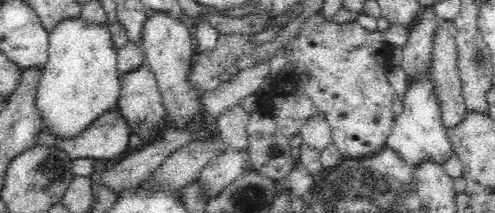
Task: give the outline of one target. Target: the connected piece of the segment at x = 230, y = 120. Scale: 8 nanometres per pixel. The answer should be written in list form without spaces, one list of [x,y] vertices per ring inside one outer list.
[[[235,105],[228,110],[228,113],[220,116],[216,132],[225,138],[229,147],[248,149],[250,145],[249,123],[250,113],[241,106]]]

